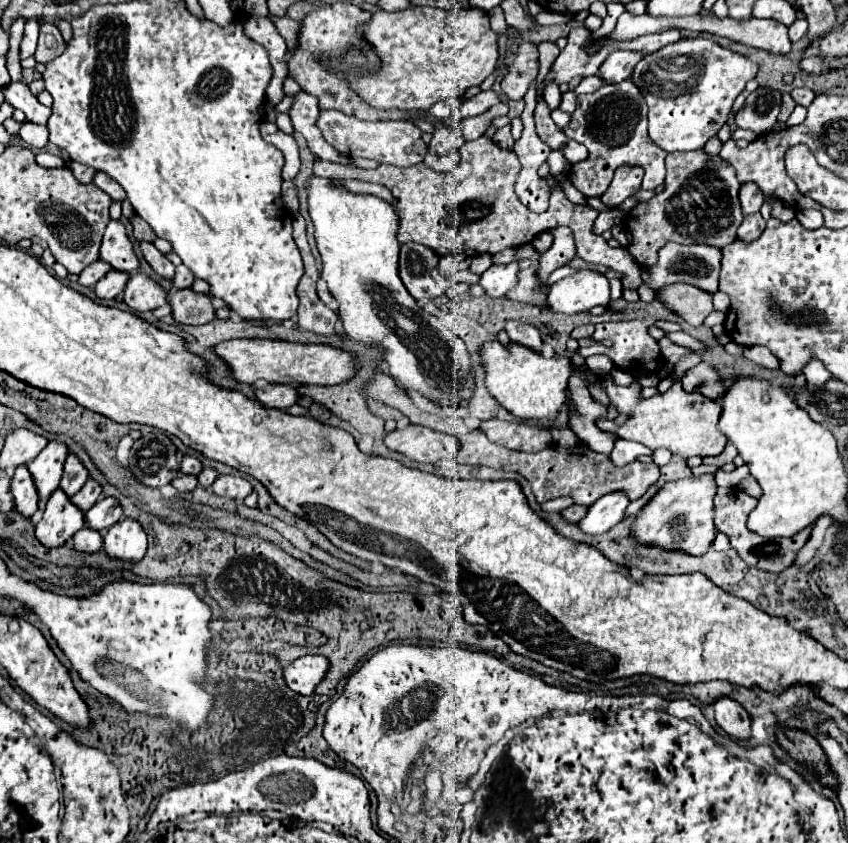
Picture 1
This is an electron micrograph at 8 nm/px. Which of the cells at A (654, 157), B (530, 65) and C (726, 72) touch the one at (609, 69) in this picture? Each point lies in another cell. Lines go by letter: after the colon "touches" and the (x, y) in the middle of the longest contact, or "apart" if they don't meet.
A: touches (617, 82)
B: apart
C: touches (635, 66)

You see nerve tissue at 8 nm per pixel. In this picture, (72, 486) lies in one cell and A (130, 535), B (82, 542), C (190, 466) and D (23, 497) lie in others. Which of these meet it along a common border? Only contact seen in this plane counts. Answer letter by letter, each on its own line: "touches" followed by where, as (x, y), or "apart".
A: apart
B: apart
C: apart
D: apart

